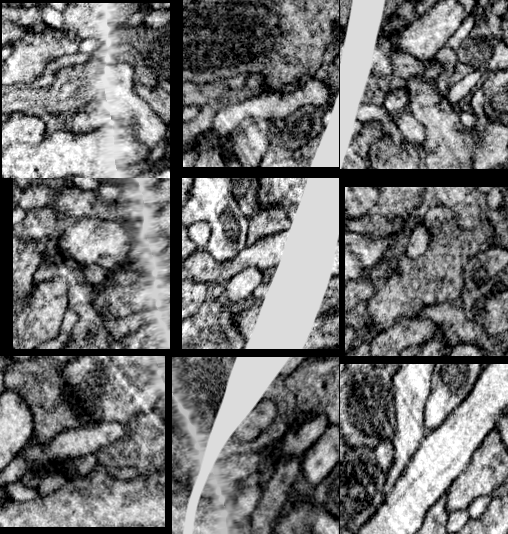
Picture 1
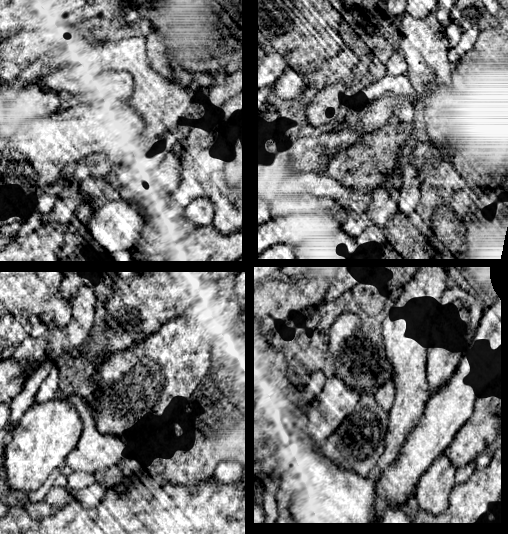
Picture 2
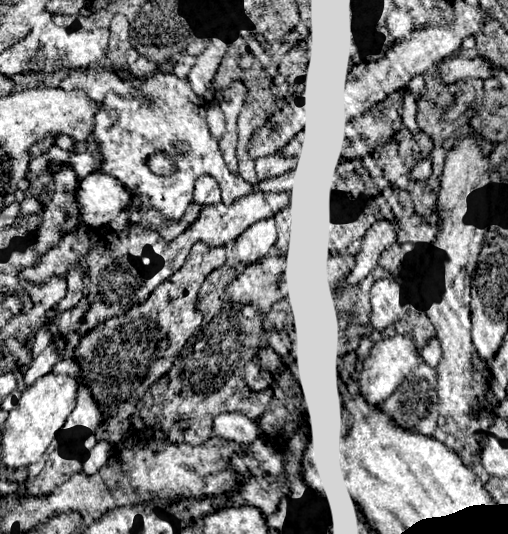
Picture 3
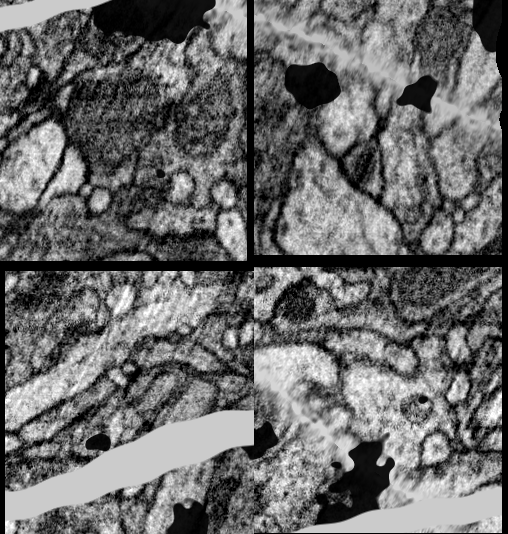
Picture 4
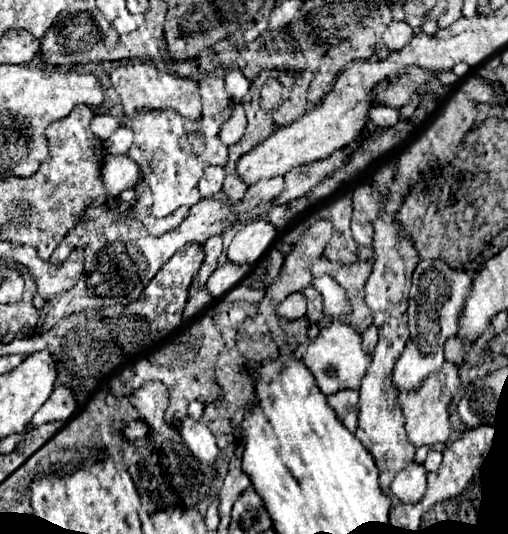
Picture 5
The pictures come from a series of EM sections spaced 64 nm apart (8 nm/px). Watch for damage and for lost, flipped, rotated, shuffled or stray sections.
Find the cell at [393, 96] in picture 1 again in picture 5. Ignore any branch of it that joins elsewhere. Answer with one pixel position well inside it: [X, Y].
[398, 34]

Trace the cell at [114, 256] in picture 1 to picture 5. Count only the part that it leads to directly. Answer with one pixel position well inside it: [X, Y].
[117, 173]

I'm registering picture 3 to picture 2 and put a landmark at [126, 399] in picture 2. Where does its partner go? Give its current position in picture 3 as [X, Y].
[121, 361]

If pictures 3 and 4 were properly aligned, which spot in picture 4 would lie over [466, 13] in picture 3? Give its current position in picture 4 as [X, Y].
[181, 302]

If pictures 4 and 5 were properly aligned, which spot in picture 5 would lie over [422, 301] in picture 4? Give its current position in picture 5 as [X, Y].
[202, 35]

